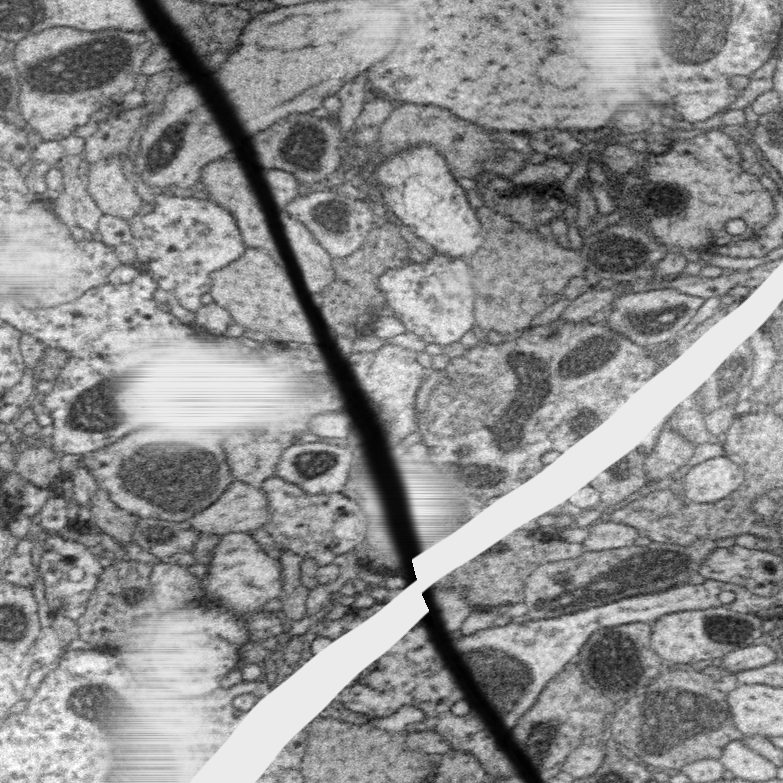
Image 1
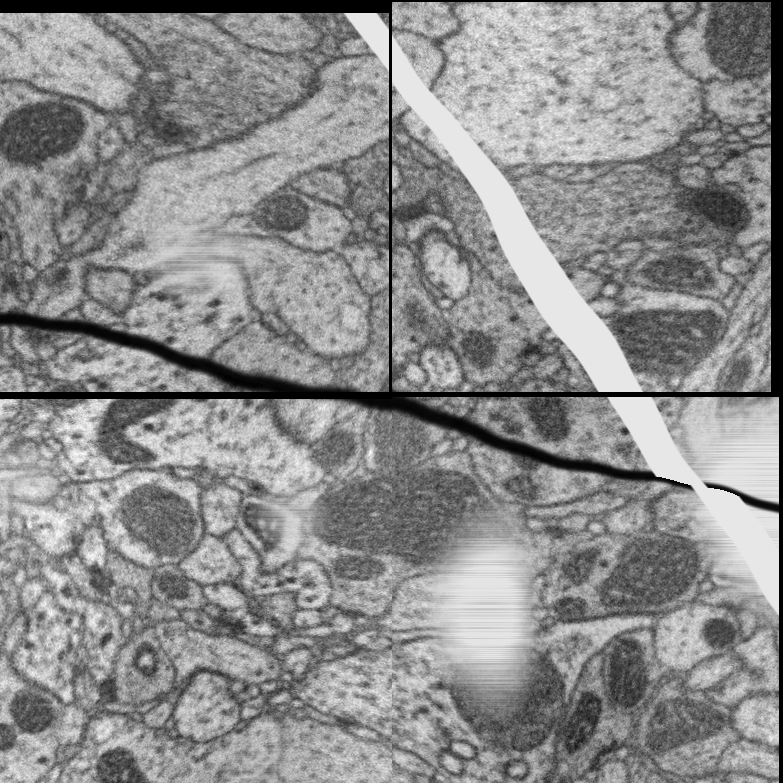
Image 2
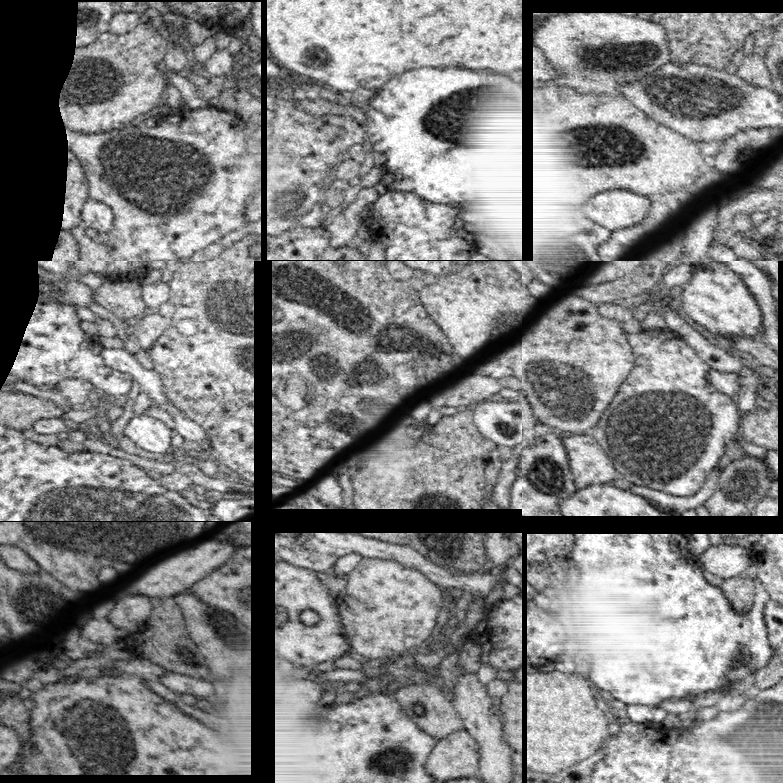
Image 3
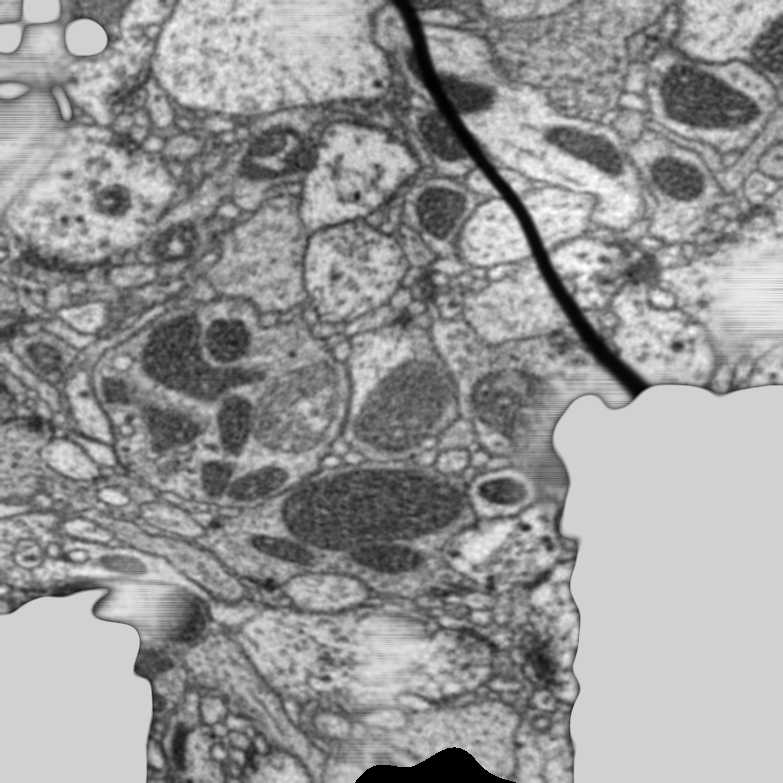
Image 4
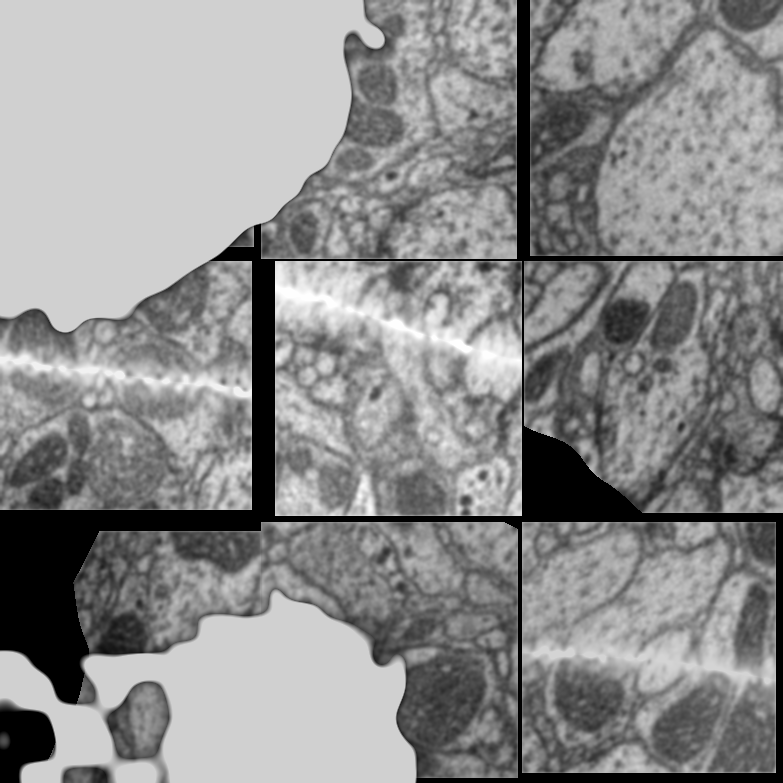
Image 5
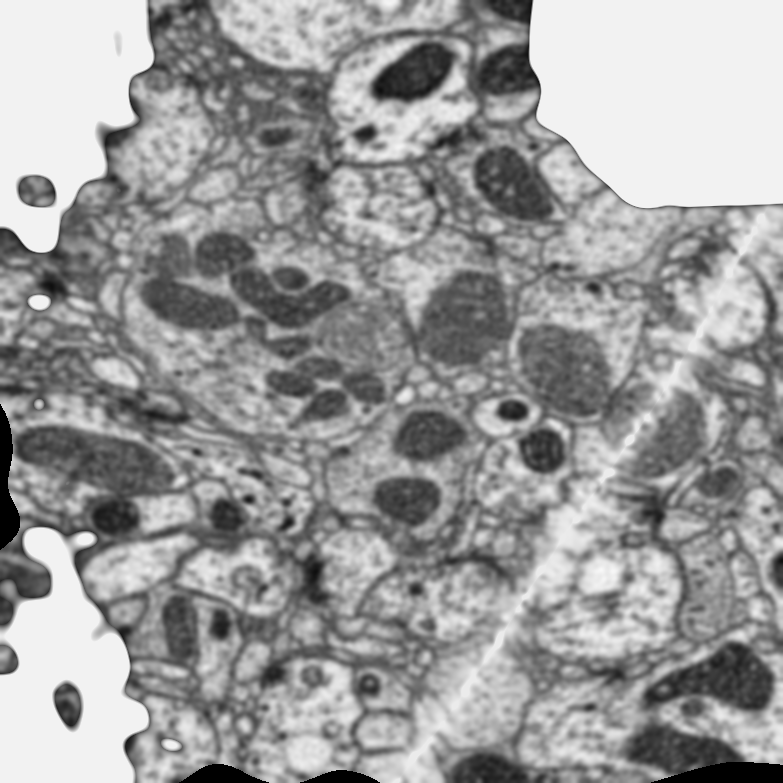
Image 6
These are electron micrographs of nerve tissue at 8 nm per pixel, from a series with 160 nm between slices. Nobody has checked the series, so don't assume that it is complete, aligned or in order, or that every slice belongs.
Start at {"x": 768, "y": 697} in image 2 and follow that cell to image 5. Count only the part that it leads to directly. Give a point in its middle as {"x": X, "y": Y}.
{"x": 566, "y": 295}

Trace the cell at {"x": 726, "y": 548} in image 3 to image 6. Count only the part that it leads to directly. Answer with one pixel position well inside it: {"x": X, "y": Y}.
{"x": 677, "y": 525}

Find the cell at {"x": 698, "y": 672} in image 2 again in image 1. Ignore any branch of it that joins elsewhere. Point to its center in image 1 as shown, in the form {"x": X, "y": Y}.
{"x": 750, "y": 658}

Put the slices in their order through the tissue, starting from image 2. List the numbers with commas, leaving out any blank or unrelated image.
2, 1, 4, 5, 6, 3

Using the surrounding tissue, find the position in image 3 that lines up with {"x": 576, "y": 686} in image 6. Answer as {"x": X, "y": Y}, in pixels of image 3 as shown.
{"x": 628, "y": 724}

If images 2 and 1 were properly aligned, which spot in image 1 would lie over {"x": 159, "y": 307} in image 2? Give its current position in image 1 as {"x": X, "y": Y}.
{"x": 169, "y": 227}

